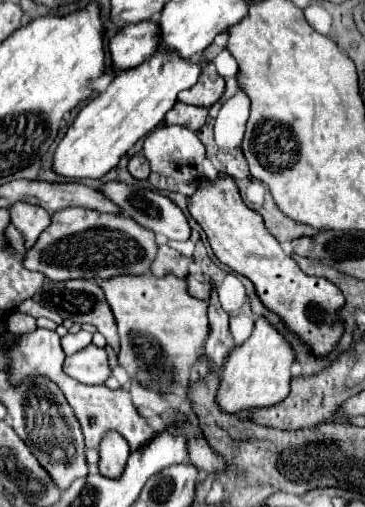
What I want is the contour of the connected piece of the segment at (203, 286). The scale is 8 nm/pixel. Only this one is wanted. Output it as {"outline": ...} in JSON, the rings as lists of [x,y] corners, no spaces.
{"outline":[[[188,274],[188,292],[194,296],[194,298],[200,298],[200,300],[208,300],[210,298],[210,292],[212,292],[212,284],[210,280],[204,276],[204,274]]]}

